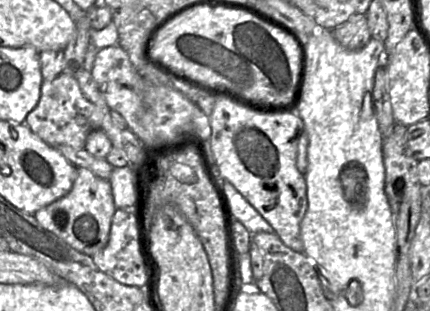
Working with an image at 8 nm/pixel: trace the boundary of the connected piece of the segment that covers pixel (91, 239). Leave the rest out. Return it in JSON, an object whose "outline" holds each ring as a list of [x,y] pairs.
{"outline":[[[77,167],[71,190],[64,197],[36,211],[33,216],[42,227],[54,233],[69,246],[93,256],[107,245],[116,210],[109,180],[94,175],[87,168]]]}

